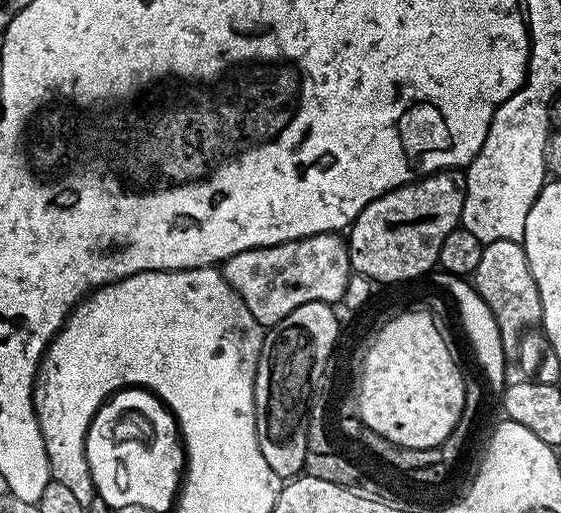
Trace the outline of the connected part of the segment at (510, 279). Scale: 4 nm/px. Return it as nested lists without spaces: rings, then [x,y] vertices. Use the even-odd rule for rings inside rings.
[[[491,241],[484,244],[471,282],[499,325],[505,354],[509,357],[516,356],[521,338],[541,321],[539,289],[535,285],[535,277],[531,277],[531,265],[527,261],[524,246],[515,241]]]

